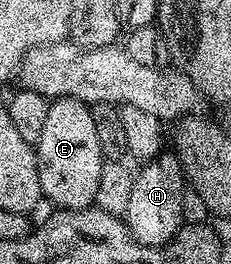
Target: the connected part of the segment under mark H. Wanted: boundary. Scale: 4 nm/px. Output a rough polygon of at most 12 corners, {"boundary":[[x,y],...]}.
{"boundary":[[172,150],[133,179],[122,219],[161,248],[185,225],[186,181]]}

